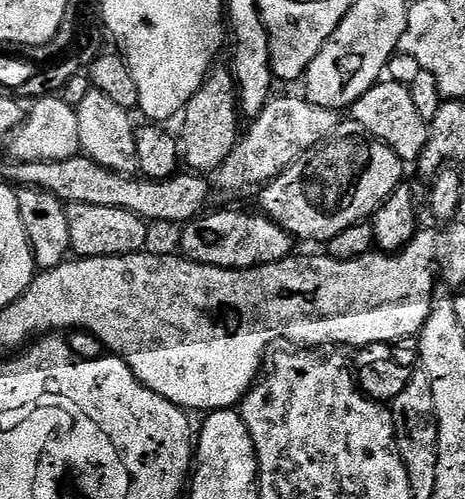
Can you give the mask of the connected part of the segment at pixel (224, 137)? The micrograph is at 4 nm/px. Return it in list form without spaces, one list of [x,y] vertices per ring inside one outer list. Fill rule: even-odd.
[[[217,67],[212,70],[198,93],[187,102],[181,115],[182,119],[181,151],[184,164],[186,166],[188,164],[190,166],[188,168],[198,174],[215,173],[239,141],[238,95],[228,68]]]

